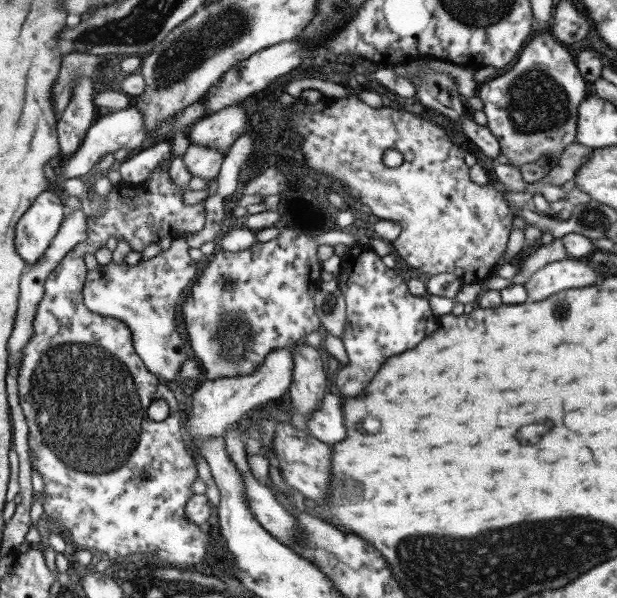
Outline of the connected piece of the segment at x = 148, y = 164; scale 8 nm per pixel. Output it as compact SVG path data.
M162 138L160 142L135 154L128 160L122 160L118 171L124 183L140 184L146 181L158 164L172 153L172 144L169 138Z

